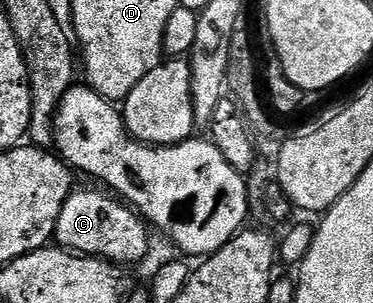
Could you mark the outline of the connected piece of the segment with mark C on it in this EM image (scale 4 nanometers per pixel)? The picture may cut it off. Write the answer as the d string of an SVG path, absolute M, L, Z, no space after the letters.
M100 188L80 189L70 193L67 203L63 203L63 211L59 211L56 244L78 255L100 257L102 261L112 261L122 267L139 264L149 253L151 234L150 226L141 214L124 200Z

